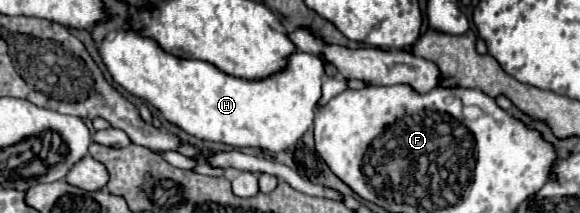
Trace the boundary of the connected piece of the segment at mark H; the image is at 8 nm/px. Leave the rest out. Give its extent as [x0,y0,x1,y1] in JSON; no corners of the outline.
[98,31,326,153]

